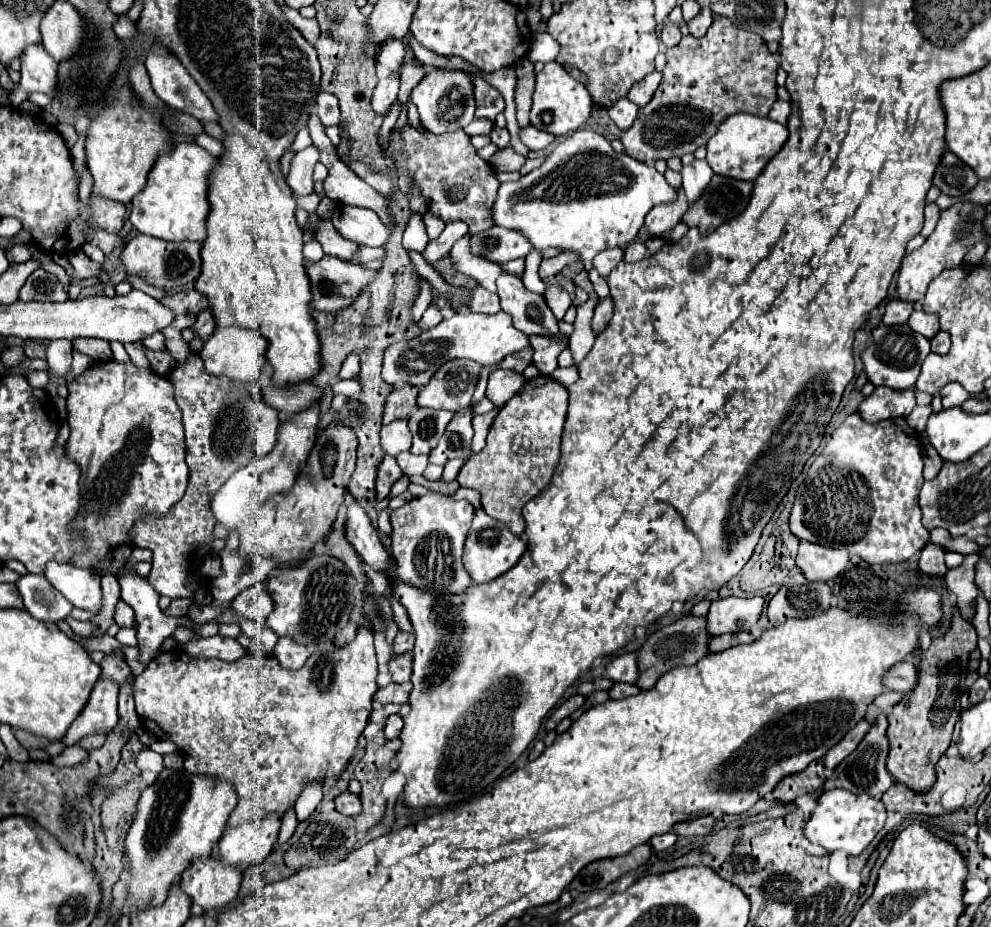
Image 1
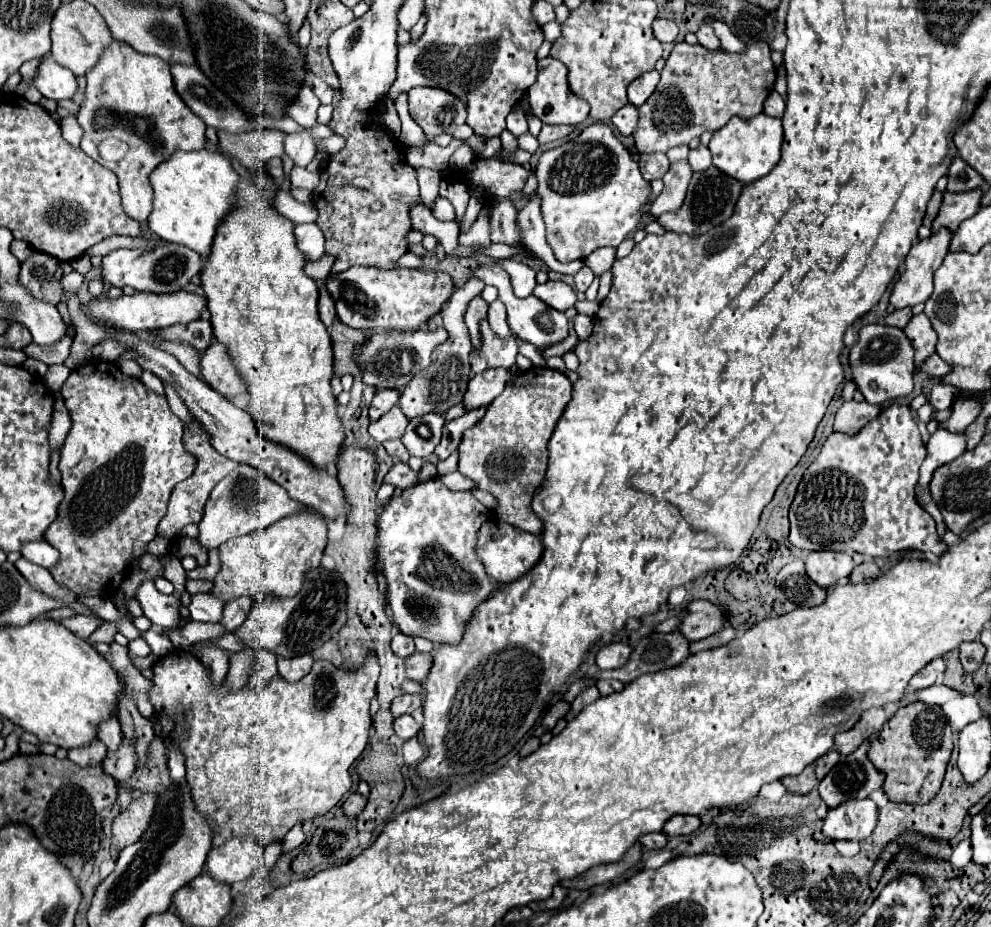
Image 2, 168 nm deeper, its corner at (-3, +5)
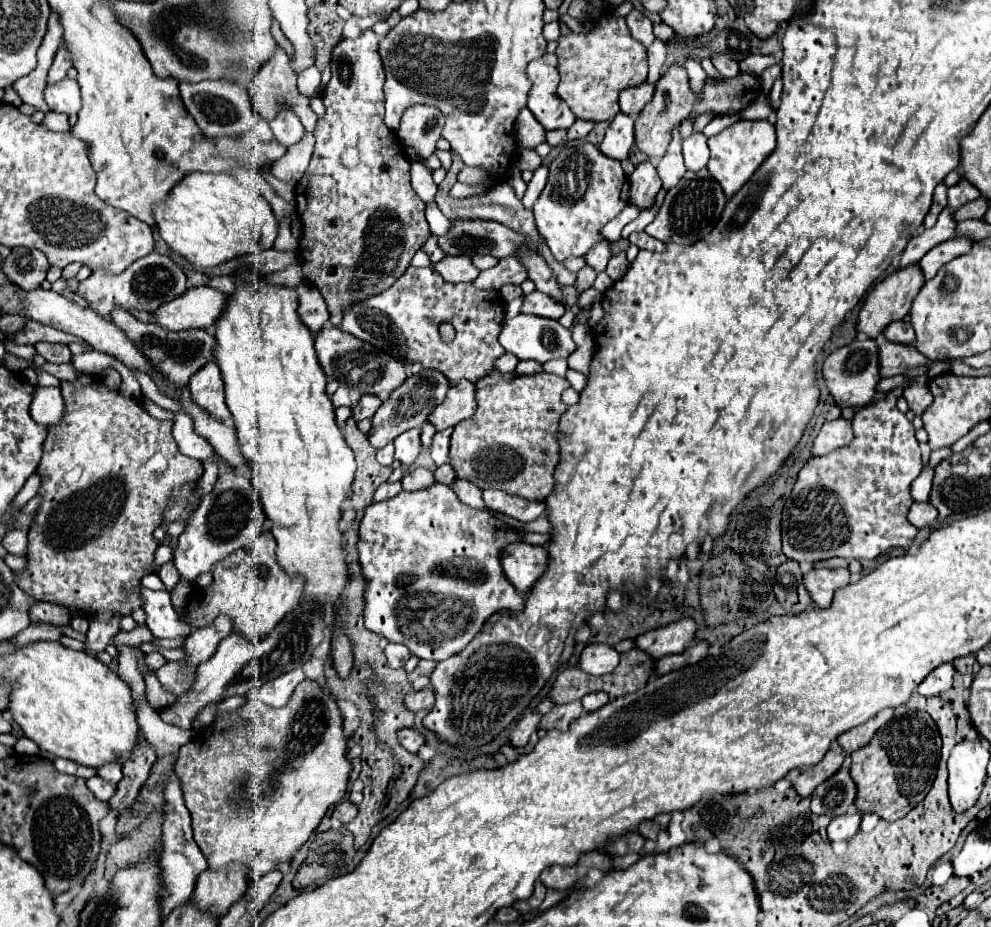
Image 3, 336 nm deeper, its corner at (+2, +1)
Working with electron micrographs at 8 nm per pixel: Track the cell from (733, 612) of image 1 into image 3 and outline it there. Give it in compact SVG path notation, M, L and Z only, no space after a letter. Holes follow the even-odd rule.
M682 618L638 636L636 648L652 654L654 658L680 654L684 652L684 646L688 646L694 640L694 634L696 634L696 622L692 618Z

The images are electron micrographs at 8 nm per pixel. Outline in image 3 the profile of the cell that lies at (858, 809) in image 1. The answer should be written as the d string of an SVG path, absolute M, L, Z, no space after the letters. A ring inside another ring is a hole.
M852 812L852 814L842 814L830 820L828 824L828 840L850 840L856 836L858 828L862 822L862 814L860 812Z

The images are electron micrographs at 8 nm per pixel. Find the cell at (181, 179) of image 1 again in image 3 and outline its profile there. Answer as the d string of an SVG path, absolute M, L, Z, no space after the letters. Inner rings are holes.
M226 172L186 174L152 210L164 242L200 268L218 266L246 254L260 254L272 248L276 238L276 218L270 204L258 190L242 186Z

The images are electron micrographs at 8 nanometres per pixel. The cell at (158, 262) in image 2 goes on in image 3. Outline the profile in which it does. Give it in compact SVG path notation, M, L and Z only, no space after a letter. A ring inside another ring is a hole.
M152 252L136 260L122 274L108 274L98 268L98 272L92 272L78 286L78 294L90 302L90 308L106 318L116 306L122 306L126 310L134 308L154 312L160 304L166 304L184 294L184 290L186 290L186 274L182 272L182 268L170 256L162 256L158 252Z

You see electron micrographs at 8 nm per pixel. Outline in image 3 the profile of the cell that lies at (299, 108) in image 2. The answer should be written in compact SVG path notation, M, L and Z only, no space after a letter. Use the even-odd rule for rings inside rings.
M276 46L274 56L272 56L272 58L270 58L264 66L262 66L262 70L256 74L256 78L254 78L252 86L250 86L252 106L254 106L256 114L258 114L260 118L264 118L266 122L274 120L274 116L276 116L276 114L278 114L284 106L288 106L292 112L296 112L296 114L298 114L298 118L302 120L302 124L304 124L306 132L308 132L308 134L312 134L312 130L314 130L314 126L316 126L318 116L316 116L316 114L312 112L312 108L308 106L308 104L310 104L310 100L306 100L306 96L302 96L302 94L298 92L296 78L298 78L298 76L294 76L294 70L290 68L290 58L288 58L286 50L284 50L282 46Z

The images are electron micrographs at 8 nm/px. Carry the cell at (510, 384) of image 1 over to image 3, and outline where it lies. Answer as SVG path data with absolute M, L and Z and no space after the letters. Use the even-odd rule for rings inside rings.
M458 380L452 384L446 400L430 414L430 422L436 426L436 430L444 430L474 416L476 408L476 384L470 380Z

